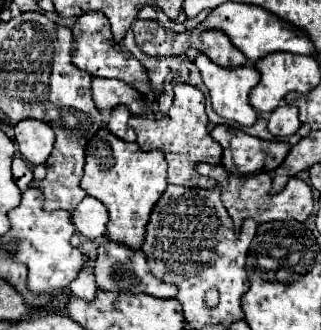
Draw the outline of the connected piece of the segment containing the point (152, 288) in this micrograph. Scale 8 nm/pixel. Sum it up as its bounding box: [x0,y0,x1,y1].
[94,239,178,299]

